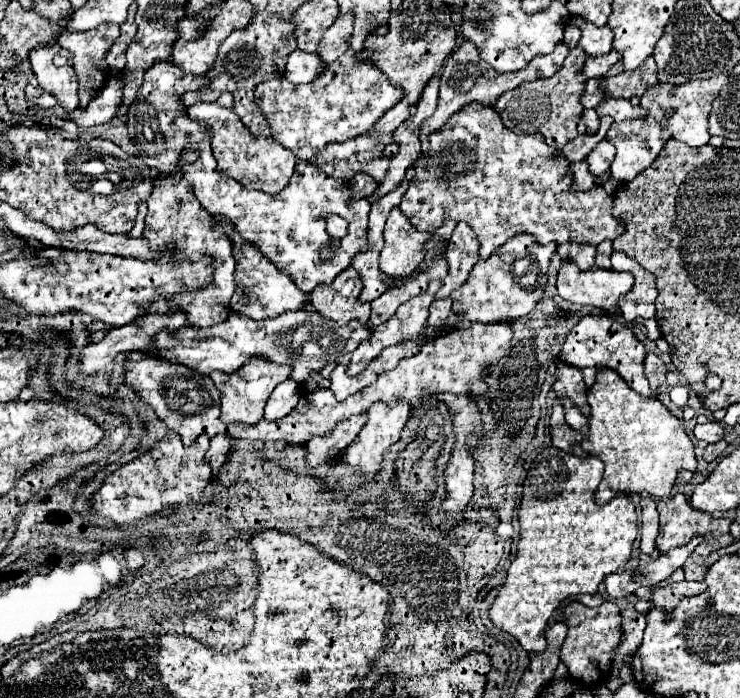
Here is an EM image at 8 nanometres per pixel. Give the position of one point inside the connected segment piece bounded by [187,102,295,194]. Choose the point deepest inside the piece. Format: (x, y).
(259, 163)

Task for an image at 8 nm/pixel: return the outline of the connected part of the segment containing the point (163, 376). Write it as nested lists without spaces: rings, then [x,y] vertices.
[[[149,356],[139,362],[127,358],[127,372],[125,382],[137,390],[137,396],[151,404],[157,416],[171,428],[177,436],[181,436],[185,446],[191,446],[201,434],[215,436],[225,434],[229,436],[229,424],[221,422],[219,418],[219,406],[221,406],[221,394],[217,392],[215,384],[209,380],[209,376],[203,376],[199,372],[193,372],[181,364],[171,364],[161,358]]]

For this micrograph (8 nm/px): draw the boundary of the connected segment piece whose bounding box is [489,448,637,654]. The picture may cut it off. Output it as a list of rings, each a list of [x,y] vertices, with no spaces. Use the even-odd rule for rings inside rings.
[[[549,448],[537,454],[527,478],[523,482],[523,498],[519,506],[519,526],[521,540],[517,544],[517,556],[507,572],[505,584],[489,608],[491,622],[509,632],[523,646],[525,652],[537,654],[545,650],[545,626],[549,624],[553,612],[571,596],[595,594],[605,576],[621,570],[629,556],[633,542],[637,538],[637,514],[629,496],[619,494],[611,502],[597,506],[593,492],[603,476],[603,462],[595,456],[577,458],[573,454]]]

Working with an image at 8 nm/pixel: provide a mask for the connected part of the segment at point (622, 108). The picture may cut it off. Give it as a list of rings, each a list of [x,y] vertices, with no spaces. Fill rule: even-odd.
[[[605,96],[605,100],[601,100],[601,104],[595,108],[597,116],[611,116],[615,120],[625,120],[625,118],[641,118],[647,116],[645,108],[641,106],[633,106],[629,100],[625,98],[613,98],[613,96]]]

